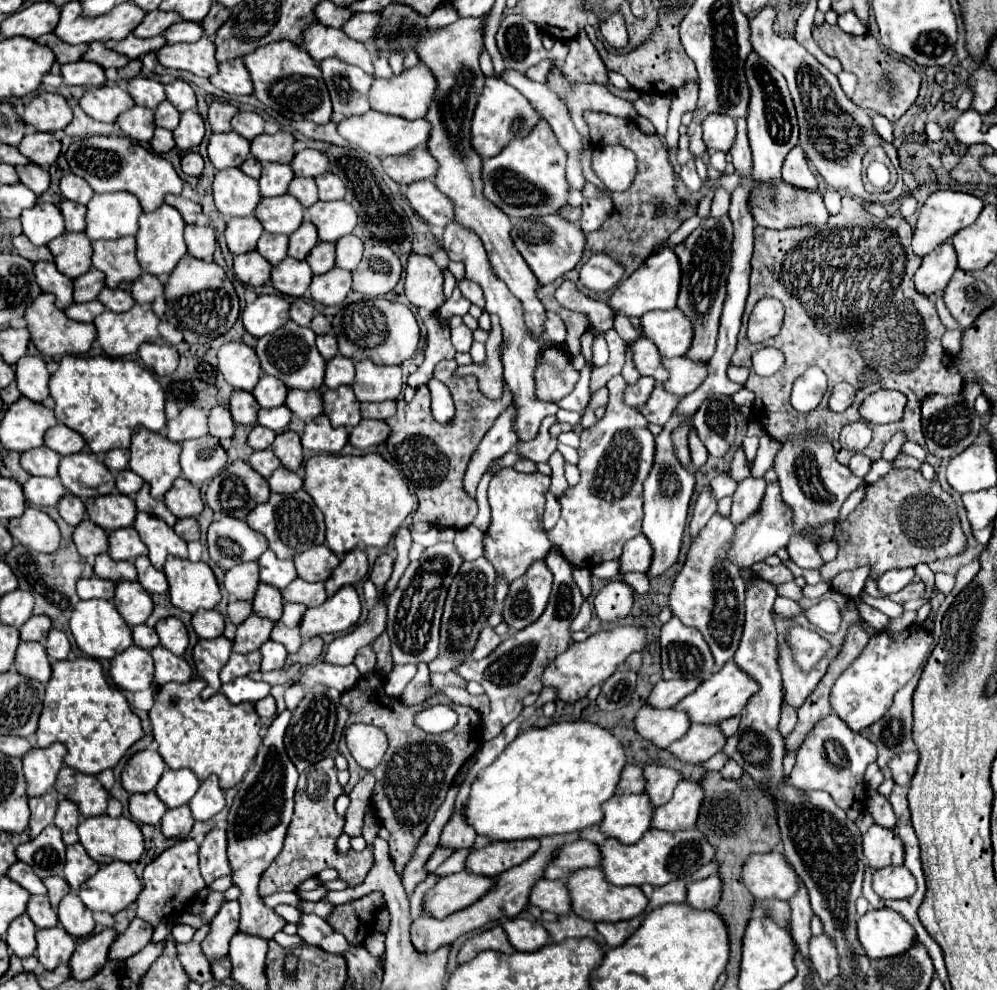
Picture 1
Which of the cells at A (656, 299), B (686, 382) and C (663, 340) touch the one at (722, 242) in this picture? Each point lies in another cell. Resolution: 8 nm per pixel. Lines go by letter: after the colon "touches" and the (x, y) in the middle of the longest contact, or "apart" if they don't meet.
A: touches (681, 275)
B: touches (696, 359)
C: touches (689, 322)

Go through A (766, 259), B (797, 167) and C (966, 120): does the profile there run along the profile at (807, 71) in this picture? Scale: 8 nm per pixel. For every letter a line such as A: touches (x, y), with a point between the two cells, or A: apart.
A: touches (854, 197)
B: touches (805, 154)
C: apart

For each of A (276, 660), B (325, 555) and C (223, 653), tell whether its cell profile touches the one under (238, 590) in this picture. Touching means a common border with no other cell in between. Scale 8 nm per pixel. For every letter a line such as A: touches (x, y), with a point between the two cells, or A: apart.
A: apart
B: apart
C: apart

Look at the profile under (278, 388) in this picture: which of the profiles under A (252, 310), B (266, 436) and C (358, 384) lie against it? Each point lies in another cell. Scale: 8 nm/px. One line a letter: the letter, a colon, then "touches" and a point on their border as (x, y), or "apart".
A: apart
B: apart
C: apart

